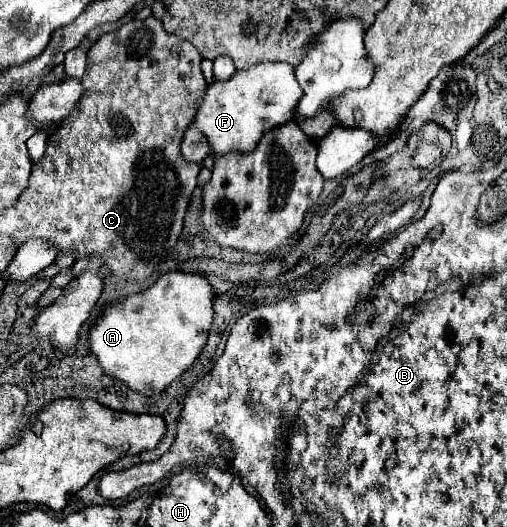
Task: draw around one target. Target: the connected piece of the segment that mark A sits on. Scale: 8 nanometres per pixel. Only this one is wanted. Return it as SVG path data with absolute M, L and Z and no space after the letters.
M181 271L165 273L149 289L111 303L107 313L89 329L89 349L103 373L109 373L109 377L123 381L129 389L139 393L159 393L185 373L203 351L213 319L213 297L213 289L203 275Z

